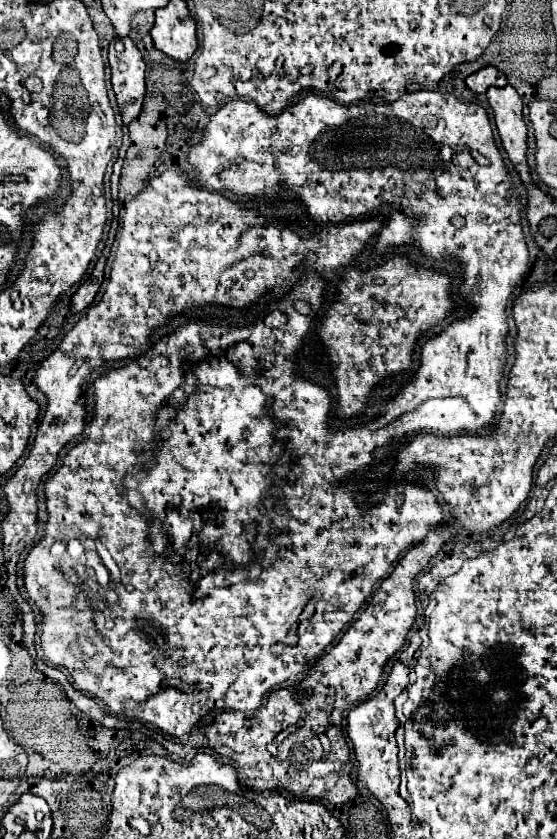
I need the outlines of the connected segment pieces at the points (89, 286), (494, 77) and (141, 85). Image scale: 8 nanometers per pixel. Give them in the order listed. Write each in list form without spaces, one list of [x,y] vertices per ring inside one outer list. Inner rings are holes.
[[[101,258],[97,264],[95,264],[95,270],[91,274],[91,278],[87,282],[83,282],[79,286],[79,290],[71,296],[71,306],[69,306],[69,312],[71,314],[77,314],[77,312],[83,312],[95,298],[95,294],[99,292],[99,286],[103,282],[103,264],[105,264],[105,258]]]
[[[487,66],[487,68],[481,68],[479,72],[471,74],[467,78],[467,86],[477,92],[477,94],[483,94],[487,92],[487,88],[491,86],[507,86],[507,78],[501,70],[497,70],[495,66]]]
[[[113,38],[109,44],[111,82],[123,126],[139,116],[145,98],[145,62],[131,38]]]

